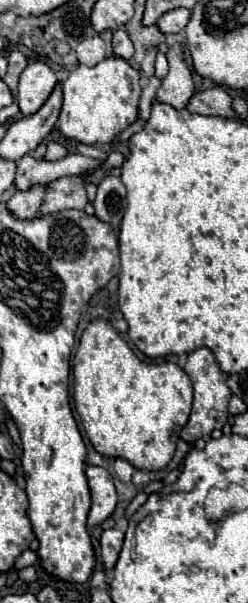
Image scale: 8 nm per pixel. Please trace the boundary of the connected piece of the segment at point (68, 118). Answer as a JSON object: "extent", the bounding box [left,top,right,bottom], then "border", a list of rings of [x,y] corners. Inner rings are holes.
{"extent":[58,57,140,145],"border":[[[106,57],[94,67],[78,65],[62,83],[64,103],[58,119],[58,131],[66,139],[84,145],[108,145],[138,117],[140,71],[122,57]]]}

